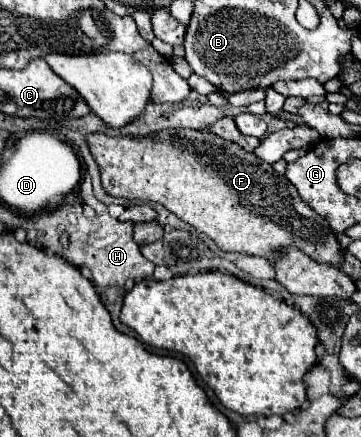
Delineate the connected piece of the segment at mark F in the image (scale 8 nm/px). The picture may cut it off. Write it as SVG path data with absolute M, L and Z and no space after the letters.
M164 128L162 132L150 136L106 136L102 132L94 132L86 134L86 140L100 168L102 188L110 196L158 202L198 232L208 234L216 246L226 252L254 254L274 260L274 250L282 246L296 246L316 262L342 262L342 250L328 222L306 206L302 198L298 198L298 192L290 180L276 174L274 168L268 162L262 162L254 152L246 152L242 146L218 138L210 130Z

